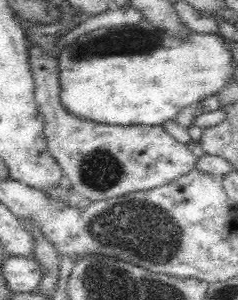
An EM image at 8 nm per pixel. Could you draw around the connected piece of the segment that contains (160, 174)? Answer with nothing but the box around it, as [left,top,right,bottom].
[28,44,197,202]

